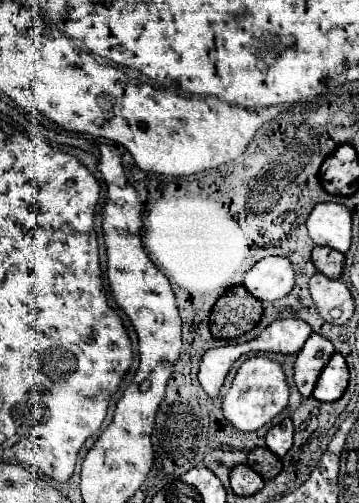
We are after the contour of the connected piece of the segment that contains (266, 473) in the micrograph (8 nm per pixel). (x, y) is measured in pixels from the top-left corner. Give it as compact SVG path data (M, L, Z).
M254 448L248 454L248 466L256 470L264 480L272 480L280 474L282 462L276 454L272 454L268 448Z

